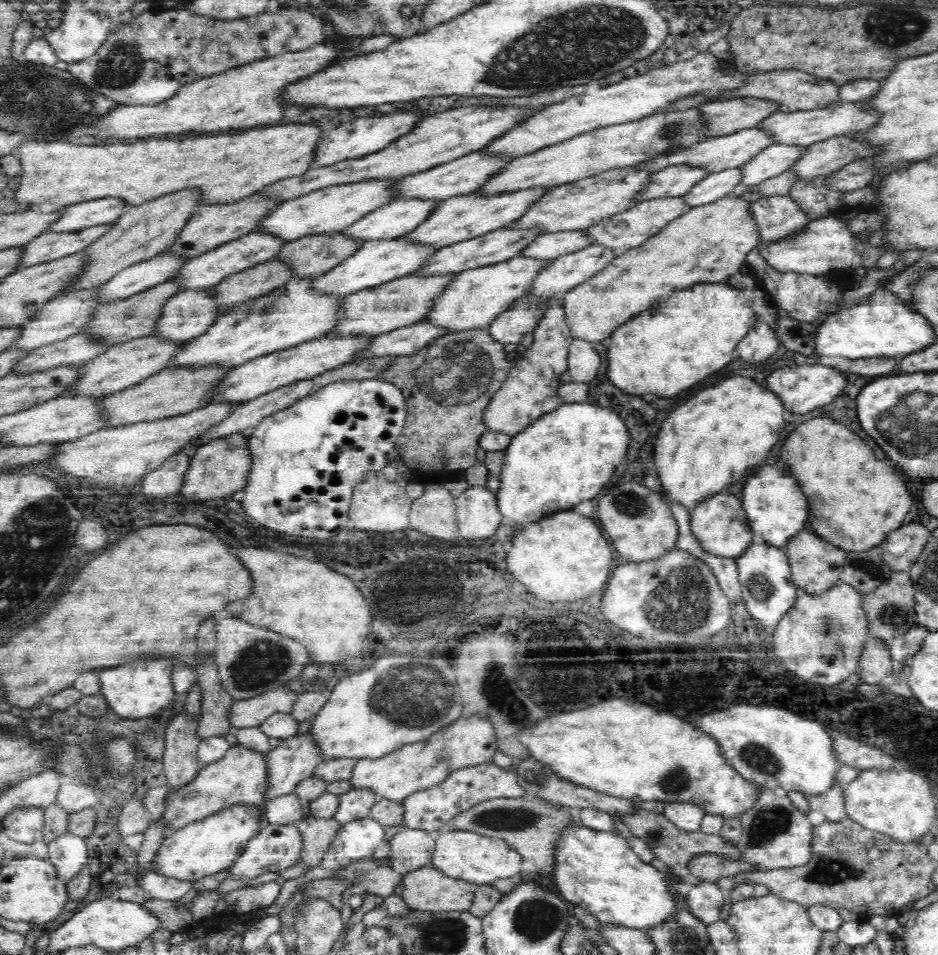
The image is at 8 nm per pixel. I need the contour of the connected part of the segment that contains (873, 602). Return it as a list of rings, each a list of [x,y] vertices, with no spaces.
[[[907,570],[892,571],[888,578],[873,591],[863,595],[864,611],[870,621],[870,635],[880,638],[889,646],[892,637],[902,634],[909,626],[916,624],[917,616],[913,612],[915,588]]]

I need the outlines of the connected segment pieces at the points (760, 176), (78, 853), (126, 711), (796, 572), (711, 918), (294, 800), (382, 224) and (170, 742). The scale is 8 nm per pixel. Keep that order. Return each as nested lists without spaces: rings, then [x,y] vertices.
[[[780,143],[768,147],[759,157],[746,162],[744,167],[744,184],[752,186],[769,178],[784,174],[792,169],[800,158],[808,152],[810,145]]]
[[[66,829],[60,835],[53,836],[47,842],[49,859],[58,867],[60,876],[70,877],[86,865],[87,846],[81,836]]]
[[[138,658],[120,666],[106,668],[100,674],[102,695],[112,710],[128,718],[142,718],[161,711],[177,698],[172,688],[172,660],[170,658]]]
[[[808,526],[788,537],[784,546],[792,571],[792,578],[797,586],[802,586],[810,593],[820,593],[839,581],[847,551],[834,546],[828,540],[818,538],[808,532]]]
[[[700,880],[691,886],[687,898],[694,915],[708,924],[719,920],[724,906],[724,890],[717,885],[717,881]]]
[[[295,793],[269,798],[262,806],[266,820],[271,825],[286,825],[300,821],[305,815],[302,813],[303,807],[299,799]]]
[[[398,197],[346,228],[354,237],[394,238],[416,230],[444,202],[443,198]]]
[[[181,713],[172,726],[168,726],[164,740],[164,773],[167,787],[178,793],[199,778],[205,764],[199,760],[197,752],[200,738],[195,736],[196,719]]]

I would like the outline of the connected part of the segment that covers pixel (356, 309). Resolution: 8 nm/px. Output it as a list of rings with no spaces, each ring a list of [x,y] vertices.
[[[460,272],[446,274],[416,274],[400,276],[382,285],[358,290],[345,303],[346,320],[340,321],[336,331],[343,334],[384,334],[424,319],[434,312],[437,302],[456,281]]]

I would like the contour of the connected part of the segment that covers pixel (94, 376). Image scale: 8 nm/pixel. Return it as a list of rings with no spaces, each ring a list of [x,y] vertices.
[[[159,334],[145,335],[128,342],[117,344],[104,352],[102,356],[94,358],[84,370],[83,381],[70,393],[116,393],[128,387],[140,384],[146,378],[172,367],[172,362],[180,357],[194,342],[192,339],[172,339]]]

